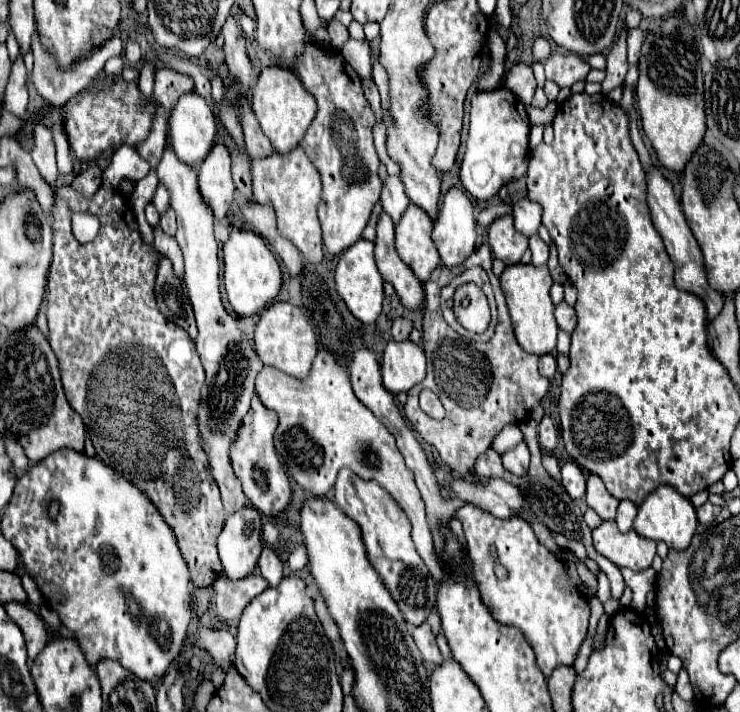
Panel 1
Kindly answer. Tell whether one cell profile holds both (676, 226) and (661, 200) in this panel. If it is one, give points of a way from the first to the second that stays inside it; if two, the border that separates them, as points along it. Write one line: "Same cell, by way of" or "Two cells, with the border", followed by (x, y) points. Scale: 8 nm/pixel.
Same cell, by way of (673, 219)

